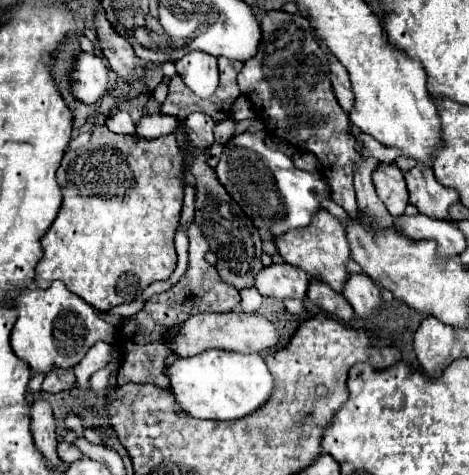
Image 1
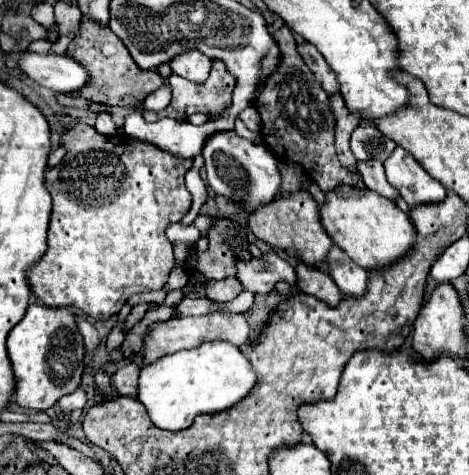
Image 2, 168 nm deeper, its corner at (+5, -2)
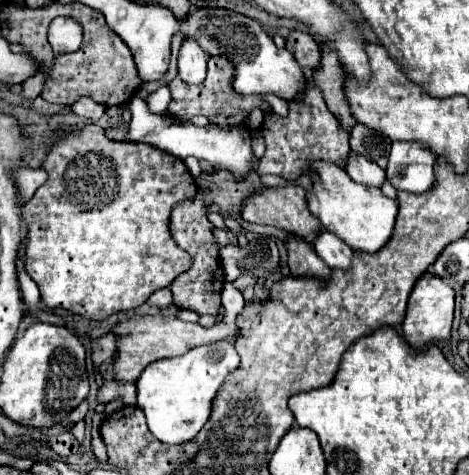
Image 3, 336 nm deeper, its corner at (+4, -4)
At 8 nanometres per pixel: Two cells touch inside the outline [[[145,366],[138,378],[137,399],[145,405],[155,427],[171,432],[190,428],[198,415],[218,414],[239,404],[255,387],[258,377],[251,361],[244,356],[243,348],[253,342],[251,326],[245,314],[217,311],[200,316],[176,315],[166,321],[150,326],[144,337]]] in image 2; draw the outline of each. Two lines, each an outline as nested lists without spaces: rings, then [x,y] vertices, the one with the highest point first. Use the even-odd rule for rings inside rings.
[[[217,311],[213,312],[213,314],[208,313],[206,316],[183,317],[177,314],[176,317],[170,318],[167,322],[160,321],[152,324],[149,333],[144,338],[142,354],[144,354],[145,365],[181,350],[197,348],[203,342],[225,341],[234,344],[240,349],[245,348],[253,342],[251,326],[247,323],[246,315],[228,313],[228,311]]]
[[[225,341],[203,342],[197,348],[181,350],[142,367],[138,378],[137,399],[145,405],[155,427],[171,432],[190,428],[198,415],[218,414],[239,404],[255,387],[258,377],[243,349]]]

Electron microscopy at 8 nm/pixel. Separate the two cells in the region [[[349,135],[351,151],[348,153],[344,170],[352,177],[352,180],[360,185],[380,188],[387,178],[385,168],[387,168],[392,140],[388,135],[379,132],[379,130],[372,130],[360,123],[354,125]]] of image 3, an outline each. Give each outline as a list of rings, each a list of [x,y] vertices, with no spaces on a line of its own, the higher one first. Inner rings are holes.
[[[357,123],[349,133],[349,146],[353,153],[361,154],[381,168],[387,168],[392,140],[388,135]]]
[[[353,151],[348,153],[344,170],[352,177],[352,180],[364,186],[380,188],[387,178],[385,169]]]

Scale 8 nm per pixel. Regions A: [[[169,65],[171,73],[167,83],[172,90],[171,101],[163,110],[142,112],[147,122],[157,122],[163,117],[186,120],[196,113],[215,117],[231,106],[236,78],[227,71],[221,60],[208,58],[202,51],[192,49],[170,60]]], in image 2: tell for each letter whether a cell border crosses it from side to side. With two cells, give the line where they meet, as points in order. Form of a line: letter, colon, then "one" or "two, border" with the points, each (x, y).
A: two, border (212, 59), (208, 76), (200, 83), (191, 82), (175, 72), (171, 72)

